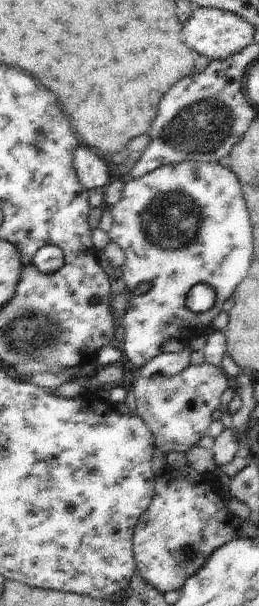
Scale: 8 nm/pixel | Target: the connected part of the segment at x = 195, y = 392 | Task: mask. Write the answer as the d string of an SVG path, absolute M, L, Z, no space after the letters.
M206 362L199 364L199 365L190 365L188 368L184 368L180 374L175 374L174 376L152 376L152 378L146 378L140 376L137 383L135 383L132 386L132 390L137 398L138 407L136 409L136 414L140 415L148 424L150 425L150 428L153 429L155 437L156 437L156 444L157 448L162 450L164 454L170 453L170 452L182 452L188 456L188 452L190 452L191 448L196 446L196 443L198 443L202 436L206 435L206 430L208 430L208 426L210 426L210 422L212 422L212 414L214 414L214 410L218 410L218 406L220 406L220 396L222 394L225 394L226 391L228 391L228 382L232 382L233 380L228 380L228 376L220 370L220 368L216 368L214 365L208 364Z

